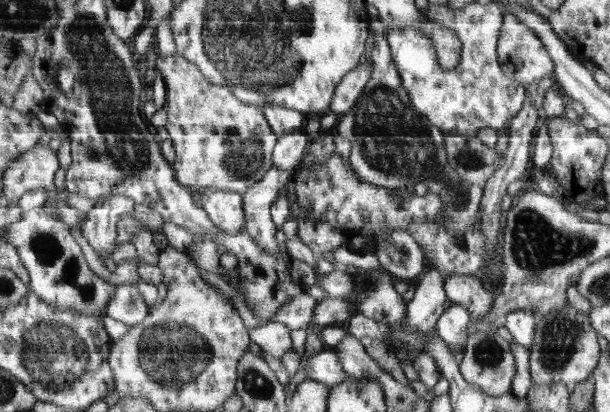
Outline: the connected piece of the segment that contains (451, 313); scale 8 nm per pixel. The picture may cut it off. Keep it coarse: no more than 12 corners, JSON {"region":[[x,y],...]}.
{"region":[[451,303],[437,323],[438,335],[461,359],[471,315]]}

